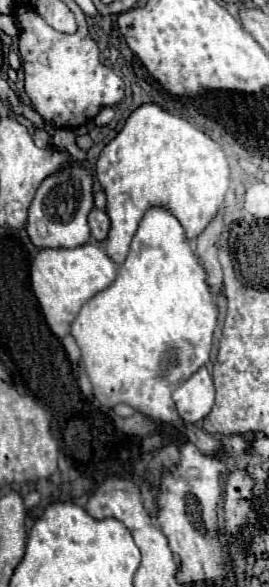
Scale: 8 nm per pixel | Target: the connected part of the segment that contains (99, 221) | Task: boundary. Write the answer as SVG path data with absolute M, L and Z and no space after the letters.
M92 209L90 215L88 215L88 223L90 223L90 231L92 231L92 237L96 241L106 241L108 237L108 231L110 231L110 219L104 211L100 209Z

